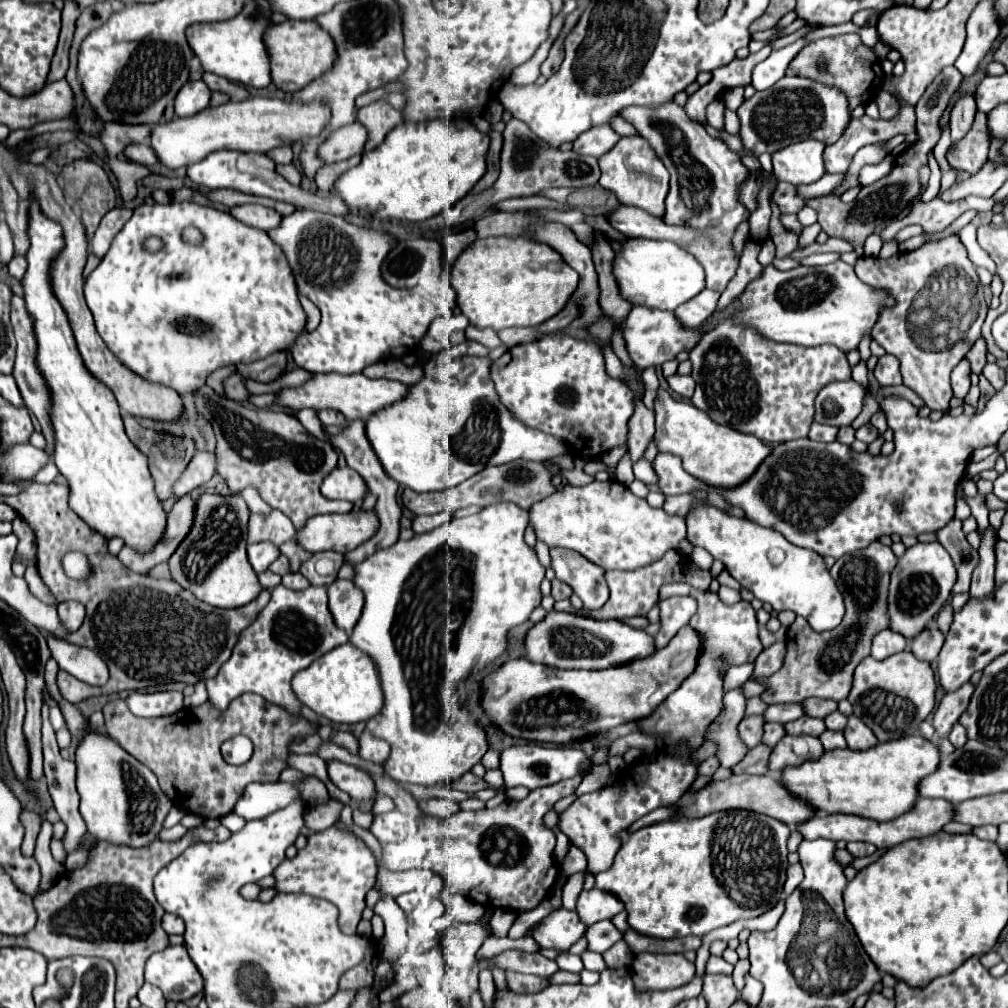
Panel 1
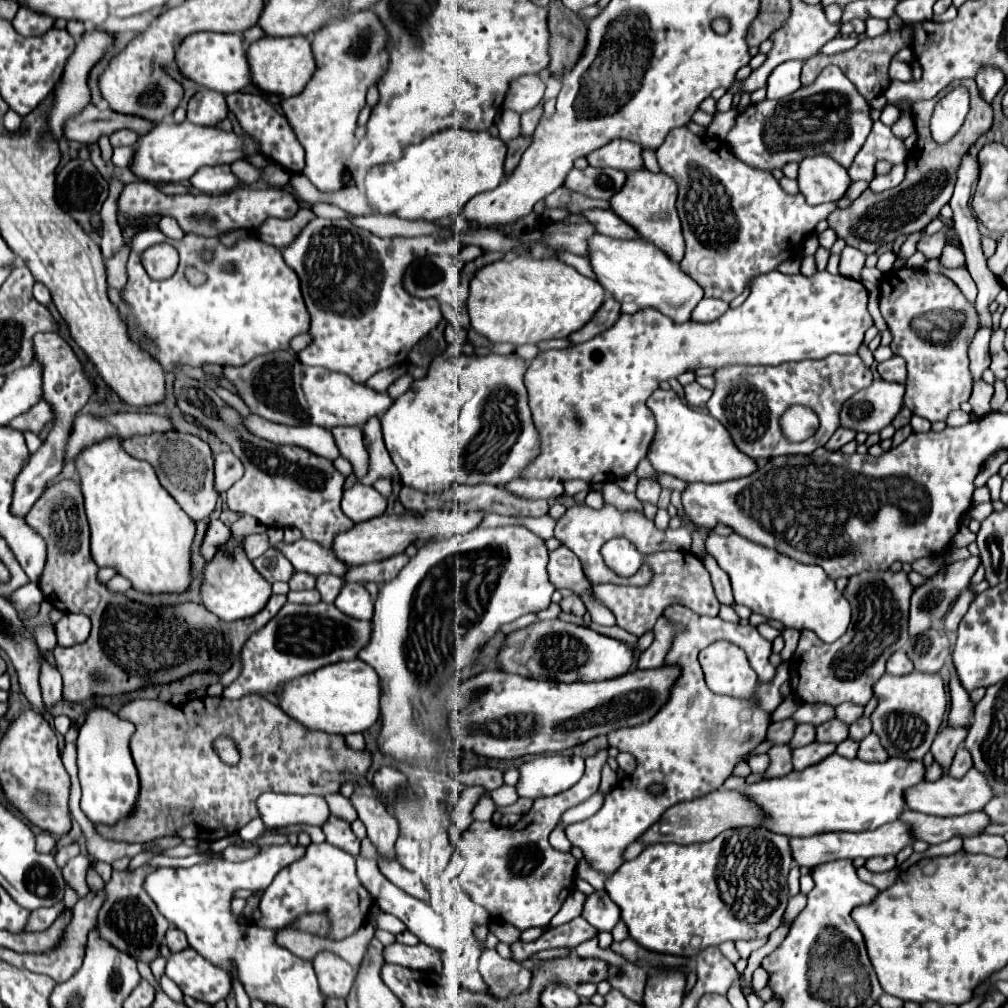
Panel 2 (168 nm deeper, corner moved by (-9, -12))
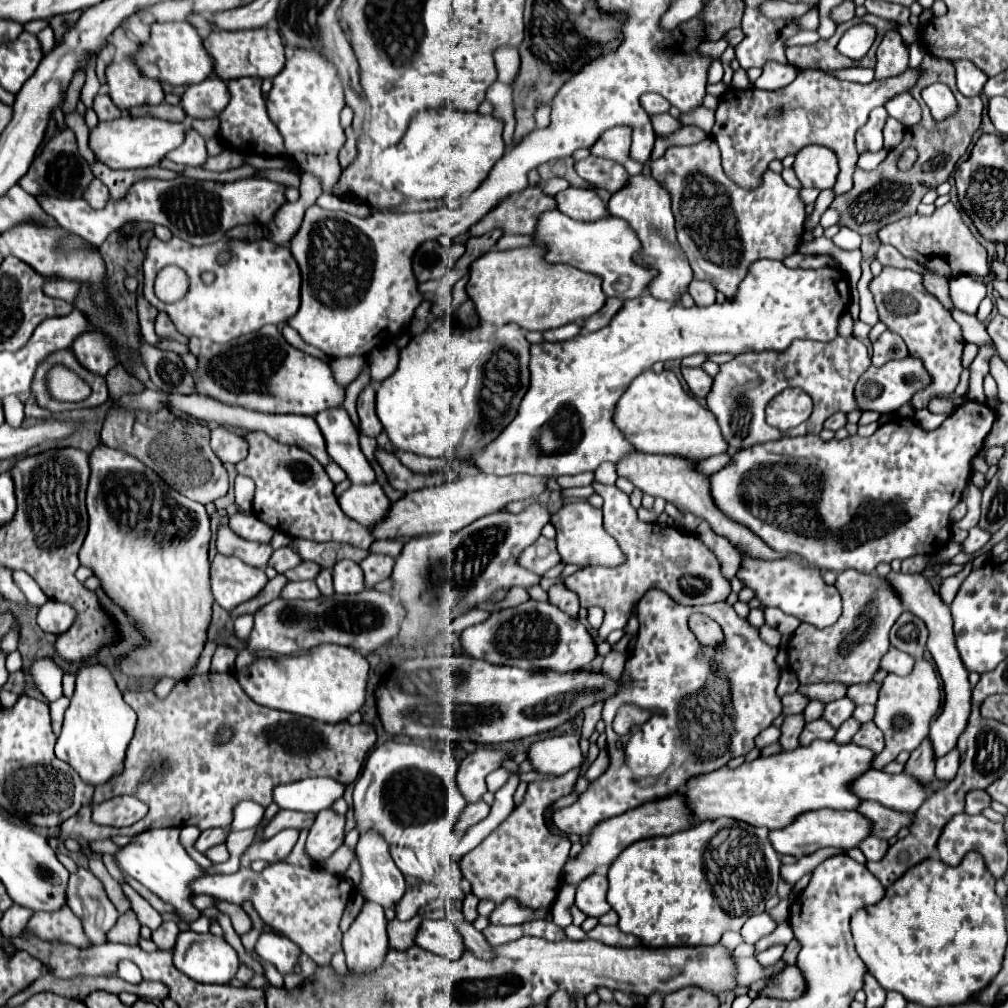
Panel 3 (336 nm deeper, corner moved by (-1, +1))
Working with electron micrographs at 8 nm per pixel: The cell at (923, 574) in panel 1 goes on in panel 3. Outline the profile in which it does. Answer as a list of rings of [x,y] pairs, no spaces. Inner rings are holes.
[[[973,527],[973,529],[969,531],[969,537],[967,537],[965,543],[963,543],[963,549],[965,549],[965,553],[975,553],[975,551],[979,551],[989,539],[991,539],[991,535],[989,535],[987,531],[981,531],[981,527]]]

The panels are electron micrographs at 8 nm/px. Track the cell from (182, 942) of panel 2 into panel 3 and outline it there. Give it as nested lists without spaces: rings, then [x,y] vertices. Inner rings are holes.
[[[163,921],[159,929],[153,931],[151,941],[159,947],[159,949],[171,949],[175,945],[175,939],[179,935],[179,927],[175,921]]]

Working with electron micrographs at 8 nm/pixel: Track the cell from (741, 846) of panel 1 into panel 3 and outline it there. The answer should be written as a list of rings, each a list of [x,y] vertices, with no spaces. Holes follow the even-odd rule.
[[[717,819],[693,825],[669,837],[651,837],[633,843],[609,867],[607,901],[619,915],[619,929],[635,935],[647,947],[717,945],[725,931],[739,931],[751,915],[763,913],[767,899],[777,893],[781,861],[767,833],[769,829],[765,827]]]

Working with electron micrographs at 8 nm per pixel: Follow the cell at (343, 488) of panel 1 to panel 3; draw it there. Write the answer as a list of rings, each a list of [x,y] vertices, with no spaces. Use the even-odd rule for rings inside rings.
[[[379,483],[371,485],[351,485],[341,497],[339,505],[345,515],[355,519],[365,527],[373,527],[373,523],[381,523],[385,519],[385,511],[389,511],[391,501],[383,493]]]

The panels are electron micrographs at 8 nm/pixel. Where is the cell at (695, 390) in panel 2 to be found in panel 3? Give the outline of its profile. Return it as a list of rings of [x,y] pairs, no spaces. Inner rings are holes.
[[[683,367],[683,379],[695,397],[707,397],[713,385],[713,377],[709,377],[701,367]]]

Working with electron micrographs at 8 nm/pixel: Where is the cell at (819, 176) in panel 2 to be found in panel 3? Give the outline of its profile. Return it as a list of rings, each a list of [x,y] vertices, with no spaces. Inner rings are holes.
[[[821,145],[803,147],[795,155],[793,169],[803,187],[817,187],[817,189],[831,189],[839,173],[837,155],[833,155],[833,151]]]

